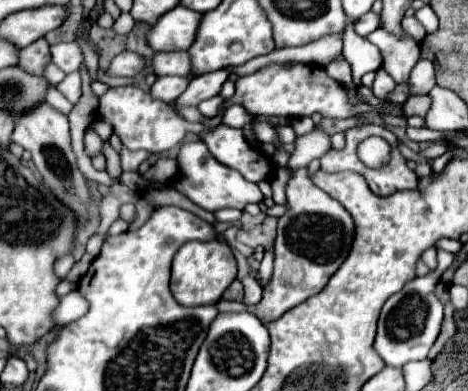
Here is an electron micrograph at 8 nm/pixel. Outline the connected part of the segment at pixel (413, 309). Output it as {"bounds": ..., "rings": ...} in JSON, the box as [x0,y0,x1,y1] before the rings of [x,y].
{"bounds":[374,269,444,367],"rings":[[[434,269],[426,277],[416,277],[414,281],[406,283],[402,291],[394,293],[384,303],[382,313],[380,313],[380,321],[378,321],[374,349],[388,367],[402,367],[408,361],[426,359],[430,347],[434,345],[438,331],[440,331],[442,315],[444,315],[444,307],[434,295],[434,287],[438,283],[440,273],[442,271]]]}

